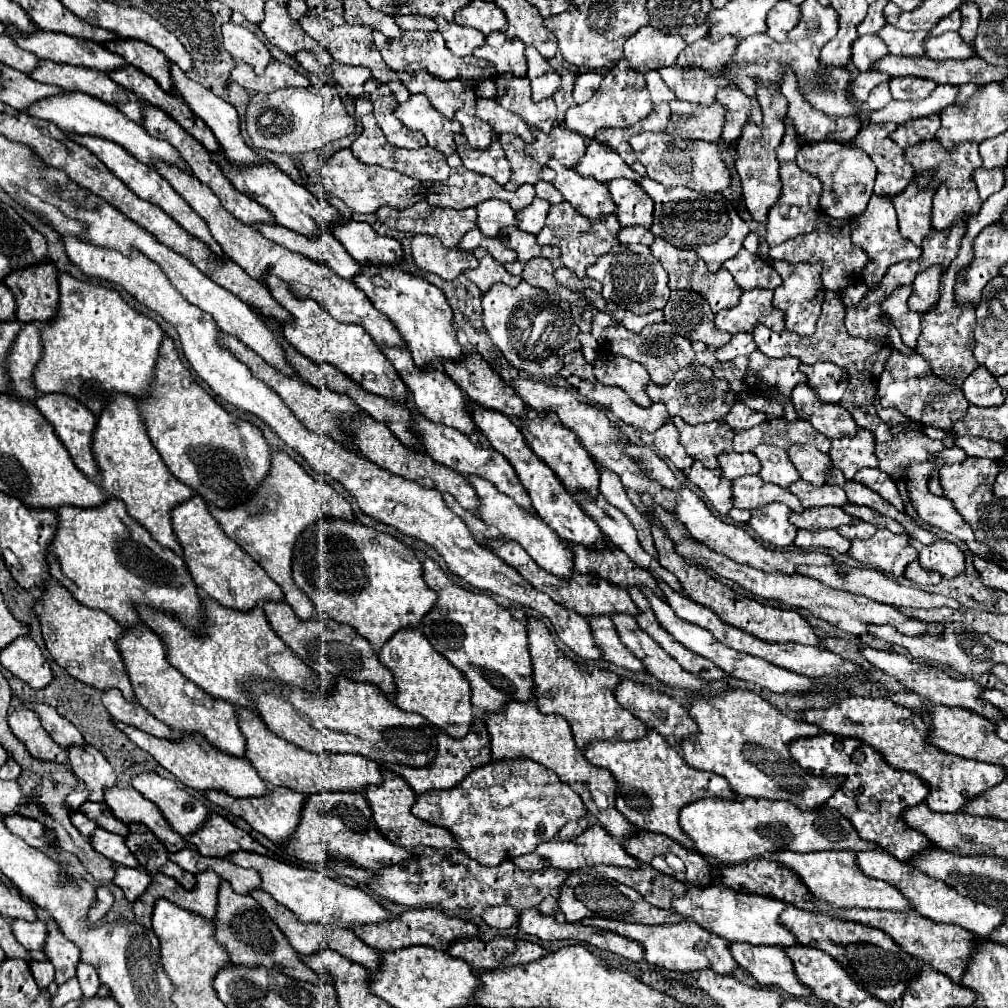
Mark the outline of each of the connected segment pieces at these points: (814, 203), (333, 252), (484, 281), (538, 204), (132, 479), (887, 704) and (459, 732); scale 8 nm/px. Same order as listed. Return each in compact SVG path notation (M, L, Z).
M787 119L787 133L783 137L783 143L777 147L777 161L779 161L779 177L781 177L781 195L779 201L769 209L769 219L767 219L767 245L779 245L787 239L793 239L797 235L811 233L817 225L817 219L821 215L819 209L819 195L821 195L821 181L815 179L811 173L803 171L795 163L795 155L799 145L795 143L795 129L791 129L791 119Z
M251 223L251 225L255 225L255 229L263 233L267 239L287 247L289 251L301 253L313 261L327 263L343 279L351 281L353 275L361 271L361 265L355 259L351 259L351 255L347 255L343 245L329 231L323 231L311 239L275 223Z
M475 249L473 255L477 257L479 267L465 271L465 277L471 279L483 293L487 293L495 283L503 283L509 287L517 287L521 283L521 279L509 275L501 263L495 263L495 259L491 259L491 255L485 249Z
M535 197L529 207L525 207L523 211L517 211L517 225L521 231L537 235L543 229L547 213L549 213L549 203L543 203L543 199Z
M111 395L111 401L99 413L97 425L93 429L91 451L99 467L101 487L111 497L121 499L127 507L127 513L137 519L163 547L175 551L177 555L183 555L181 545L173 533L169 513L177 503L191 499L195 491L181 483L177 477L173 477L173 473L167 469L161 455L147 437L137 403L131 395Z
M847 697L833 703L827 709L805 709L801 711L801 717L807 723L815 723L825 733L855 737L865 745L877 749L883 761L889 763L893 769L915 773L917 777L921 777L929 787L929 795L925 803L931 811L937 813L961 811L971 797L999 785L1007 775L1001 767L979 761L967 761L963 757L955 757L951 753L939 751L937 747L927 747L927 743L923 743L923 717L913 713L911 709L895 705L889 699Z
M407 627L397 631L377 653L379 661L393 673L393 681L397 687L395 703L403 711L413 711L423 715L431 725L445 731L453 739L461 739L469 733L473 723L473 707L471 707L471 689L463 673L459 673L443 655L439 655L421 627Z

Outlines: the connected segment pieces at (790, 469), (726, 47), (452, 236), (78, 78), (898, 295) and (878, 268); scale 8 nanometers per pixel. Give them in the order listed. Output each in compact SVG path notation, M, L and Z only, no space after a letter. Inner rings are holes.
M759 445L755 451L757 459L761 461L761 479L779 487L789 487L799 479L795 465L789 461L787 451L771 445Z
M725 37L723 41L717 41L715 45L709 43L709 39L699 39L693 45L687 45L685 51L677 57L677 63L681 67L703 67L707 73L723 71L727 59L731 57L731 51L735 51L737 37Z
M417 203L407 211L395 211L391 207L383 207L377 211L381 223L389 225L397 231L409 231L413 235L427 233L443 241L445 247L457 249L459 239L473 227L477 227L477 211L455 211L455 209L441 209L431 207L429 203Z
M39 61L39 65L35 67L35 71L29 73L29 77L39 81L39 83L57 85L65 91L81 91L81 93L87 93L91 97L97 97L97 99L101 99L109 105L119 107L119 111L123 111L129 119L135 119L135 123L143 123L143 119L141 119L141 113L143 113L141 111L141 101L131 91L127 91L125 87L119 87L115 81L111 81L111 77L107 73L87 69L87 67L71 67L71 65L57 65L57 63L51 63L51 61Z
M903 285L895 289L887 299L883 299L881 311L891 317L893 325L899 329L901 339L907 347L915 347L917 337L921 335L921 313L909 309L907 299L911 295L911 285Z
M877 195L871 197L867 211L863 211L863 215L859 215L851 221L851 241L853 241L853 245L861 247L869 257L865 269L861 271L861 279L869 289L879 285L879 281L885 277L885 273L891 265L895 265L903 259L919 259L919 255L921 255L921 249L917 245L909 243L909 239L905 239L899 233L899 227L895 223L895 209L891 207L889 197L877 197Z

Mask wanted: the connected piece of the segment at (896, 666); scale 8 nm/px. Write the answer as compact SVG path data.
M863 645L859 649L863 653L863 657L877 669L881 669L883 673L891 675L895 681L899 681L903 687L907 687L909 691L921 695L923 699L931 699L933 703L943 703L943 705L951 705L951 707L961 707L961 709L969 709L969 711L975 711L977 715L981 717L987 717L991 721L997 721L1001 719L1003 715L999 715L999 711L995 711L995 707L991 707L991 703L983 703L983 699L979 699L979 691L983 689L979 683L975 681L969 681L969 679L963 679L963 681L957 681L957 679L951 679L945 671L937 669L937 667L931 667L931 665L923 665L923 663L917 663L917 661L911 661L907 659L905 655L897 655L897 653L889 653L889 651L877 651L877 649L871 649L867 645Z

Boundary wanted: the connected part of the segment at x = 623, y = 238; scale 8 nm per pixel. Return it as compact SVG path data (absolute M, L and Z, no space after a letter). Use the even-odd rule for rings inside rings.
M623 227L619 231L619 241L621 243L643 243L643 245L651 245L653 243L653 233L649 229L643 227Z

